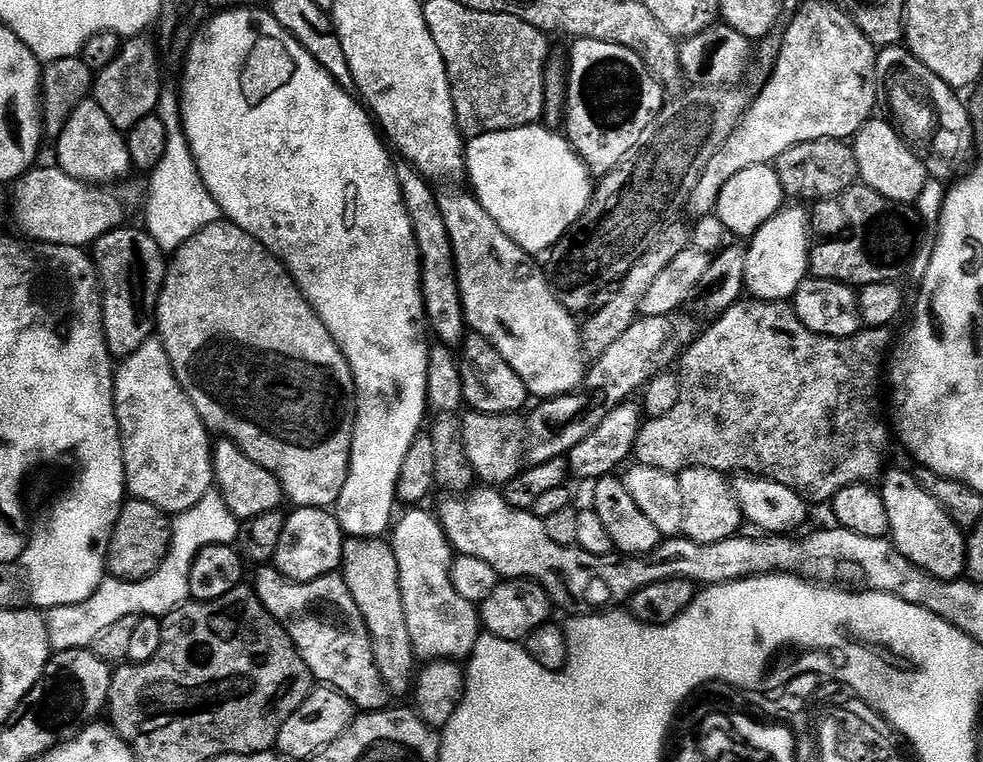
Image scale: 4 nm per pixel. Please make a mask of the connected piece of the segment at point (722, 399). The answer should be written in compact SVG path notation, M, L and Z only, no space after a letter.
M755 298L737 300L735 304L729 306L725 312L719 313L713 320L716 321L705 332L703 329L679 357L678 375L682 386L682 398L678 402L678 406L674 406L674 410L670 410L670 414L657 420L649 419L641 428L634 453L635 463L645 464L673 474L685 472L688 468L709 468L725 474L765 476L767 480L782 482L782 486L790 486L790 490L794 490L803 500L809 502L831 501L832 497L846 486L875 481L875 476L877 475L877 479L885 471L884 451L888 448L890 424L889 421L888 424L884 421L885 405L884 408L880 405L880 379L882 381L885 379L886 357L894 344L888 328L865 327L857 336L847 336L846 338L819 336L802 323L791 303Z

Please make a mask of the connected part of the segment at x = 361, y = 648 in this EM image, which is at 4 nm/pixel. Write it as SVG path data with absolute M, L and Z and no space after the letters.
M264 566L259 571L254 581L258 598L266 606L266 610L270 610L272 617L290 634L313 677L321 685L336 688L342 694L346 694L346 698L350 698L361 713L379 712L381 708L389 707L390 693L382 682L378 666L374 662L370 630L366 630L362 610L358 610L358 602L354 602L350 590L345 586L343 575L323 576L309 584L293 584L292 581L285 580L275 567Z

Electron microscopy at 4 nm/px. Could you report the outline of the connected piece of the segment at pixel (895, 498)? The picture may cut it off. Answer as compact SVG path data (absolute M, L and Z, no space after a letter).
M888 470L883 473L883 480L879 489L886 502L886 514L890 514L890 539L898 551L934 578L961 579L966 566L966 536L960 525L953 522L952 515L916 481L911 471Z

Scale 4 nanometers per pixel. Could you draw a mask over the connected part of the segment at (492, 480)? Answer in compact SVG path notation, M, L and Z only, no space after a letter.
M471 410L463 413L462 442L475 479L484 486L503 486L525 467L528 451L528 425L520 414L486 414Z

